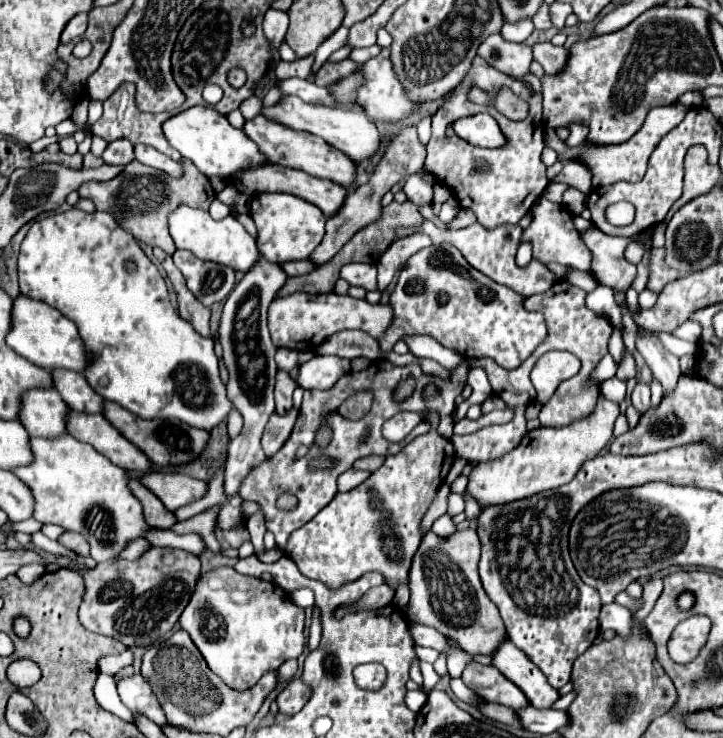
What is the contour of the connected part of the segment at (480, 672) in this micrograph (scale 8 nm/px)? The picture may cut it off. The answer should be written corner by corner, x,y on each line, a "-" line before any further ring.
469,661
461,679
465,681
467,687
471,687
477,695
487,699
489,703
499,703
515,711
529,707
525,693
521,693
521,689
517,689
517,685
505,679
495,667
485,667
477,661

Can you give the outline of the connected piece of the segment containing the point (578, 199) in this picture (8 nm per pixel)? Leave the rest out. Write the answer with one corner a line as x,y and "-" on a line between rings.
569,187
569,189
563,193
563,205
565,205
565,209
569,209
571,213
579,215
579,213
583,213
583,211
587,209
587,195
581,193
579,189

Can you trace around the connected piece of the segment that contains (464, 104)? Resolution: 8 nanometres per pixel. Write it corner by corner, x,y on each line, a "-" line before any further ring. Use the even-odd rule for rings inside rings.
477,56
473,60
473,65
471,65
471,71
467,73
463,81
455,87
453,93
449,93
449,97
445,97
445,103
443,107
433,115
433,135
431,135
431,141
427,145
427,159
425,159
425,167
435,173
435,177
447,185
449,189
453,187
453,193
459,201
459,205
463,209
471,209
475,215
477,215
477,221
485,227
485,229
495,229
499,225
519,225
519,221
531,211
531,207
539,201
539,197
543,195
545,187
549,185
547,177
545,177
545,171
547,171
547,165
541,161
541,151
543,151
543,115
541,115
541,95
535,93
535,95
529,95
529,91
515,79
511,79
509,75
497,71
495,67
491,67
485,59
-
472,85
476,85
480,89
485,89
485,91
495,91
497,87
501,85
507,85
515,95
519,95
523,101
529,103
529,115
527,119
523,121
511,121
507,119
505,115
501,115
499,111
495,111
491,105
475,105
471,103
467,97
467,93
-
479,111
485,111
489,115
495,117
495,121
499,123
503,135
505,135
505,145
503,147
495,147
495,149
483,149
483,147
475,147
471,143
467,143
465,139
457,137
449,127
453,125
455,119
461,117
461,113
465,115
473,115
473,113
479,113
-
475,157
485,157
489,163
491,163
491,169
485,173
485,175
471,175
471,161

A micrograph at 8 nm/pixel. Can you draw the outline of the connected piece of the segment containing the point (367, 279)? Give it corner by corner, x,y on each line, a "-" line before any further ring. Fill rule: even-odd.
349,263
341,269
341,277
347,279
351,285
359,285
367,291
377,289
377,267
367,263

